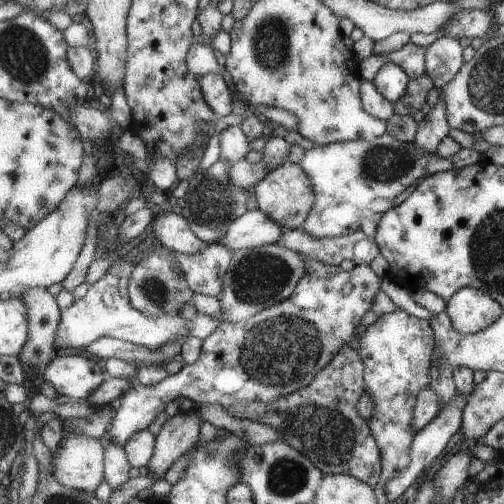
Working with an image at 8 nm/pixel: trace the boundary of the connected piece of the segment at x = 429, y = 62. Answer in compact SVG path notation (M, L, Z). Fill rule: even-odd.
M440 37L426 46L425 73L437 90L452 79L463 63L463 48L457 39Z

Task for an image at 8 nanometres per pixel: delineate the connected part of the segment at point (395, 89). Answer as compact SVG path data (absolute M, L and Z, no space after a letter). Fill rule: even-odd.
M389 61L384 62L381 68L376 70L372 80L373 86L391 104L394 104L405 92L408 82L408 74L405 74L405 71L397 66L397 63Z

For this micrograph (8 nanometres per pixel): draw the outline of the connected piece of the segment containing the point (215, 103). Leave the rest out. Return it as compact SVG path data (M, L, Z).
M218 73L197 77L205 104L220 117L231 112L232 96Z

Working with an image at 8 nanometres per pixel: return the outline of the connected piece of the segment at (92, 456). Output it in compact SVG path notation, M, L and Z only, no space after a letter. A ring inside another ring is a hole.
M64 428L64 441L61 442L60 449L58 453L54 456L54 461L52 462L51 468L53 468L53 476L65 486L87 491L90 493L95 493L97 488L99 488L100 482L105 479L104 473L104 454L105 447L101 439L90 437L81 433L65 433Z

